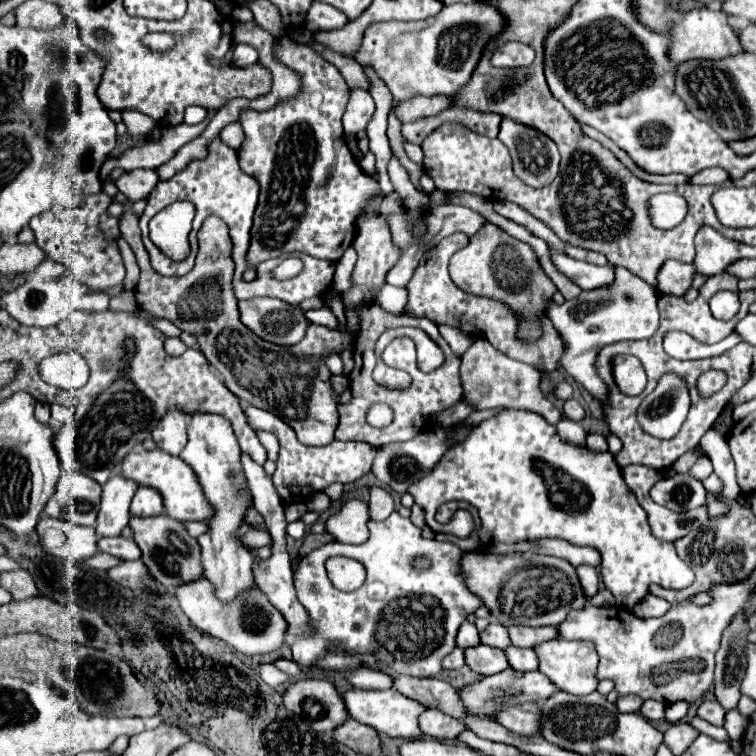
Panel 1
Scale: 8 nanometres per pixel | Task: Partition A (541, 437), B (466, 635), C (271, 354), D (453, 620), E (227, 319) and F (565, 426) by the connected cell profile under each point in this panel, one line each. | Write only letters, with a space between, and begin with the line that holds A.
A
B
C E
D
F

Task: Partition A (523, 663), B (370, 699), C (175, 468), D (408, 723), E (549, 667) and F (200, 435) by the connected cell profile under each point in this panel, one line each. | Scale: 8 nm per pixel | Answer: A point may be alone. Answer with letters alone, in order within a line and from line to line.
A
B D
C
E
F

